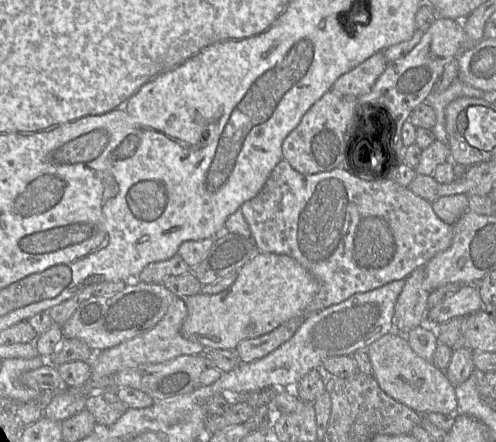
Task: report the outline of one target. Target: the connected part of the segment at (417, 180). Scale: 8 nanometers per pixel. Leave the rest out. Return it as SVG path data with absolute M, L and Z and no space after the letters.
M416 175L409 185L409 190L422 199L433 203L443 196L467 194L468 183L464 177L453 180L449 184L441 184L432 176Z

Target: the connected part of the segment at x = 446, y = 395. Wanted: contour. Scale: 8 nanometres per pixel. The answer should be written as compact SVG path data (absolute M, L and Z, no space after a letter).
M388 333L370 344L366 351L372 364L372 376L387 395L421 415L428 412L455 413L457 408L455 386L444 371L432 362L419 357L404 335Z

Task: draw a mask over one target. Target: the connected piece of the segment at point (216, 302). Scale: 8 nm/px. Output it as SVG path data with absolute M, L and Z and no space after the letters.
M257 253L238 271L234 283L226 290L207 295L201 292L182 297L187 307L187 317L181 335L205 349L235 349L243 340L257 338L276 329L281 324L304 313L318 291L316 279L293 258L273 253Z

